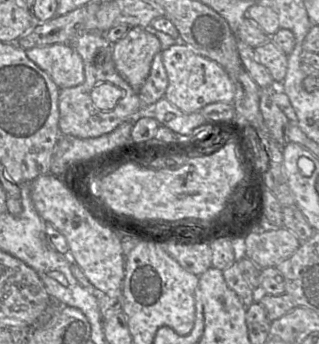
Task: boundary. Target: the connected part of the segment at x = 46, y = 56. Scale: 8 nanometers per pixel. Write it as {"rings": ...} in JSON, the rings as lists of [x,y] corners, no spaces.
{"rings":[[[52,44],[25,52],[60,89],[75,87],[85,81],[83,60],[71,44]]]}

